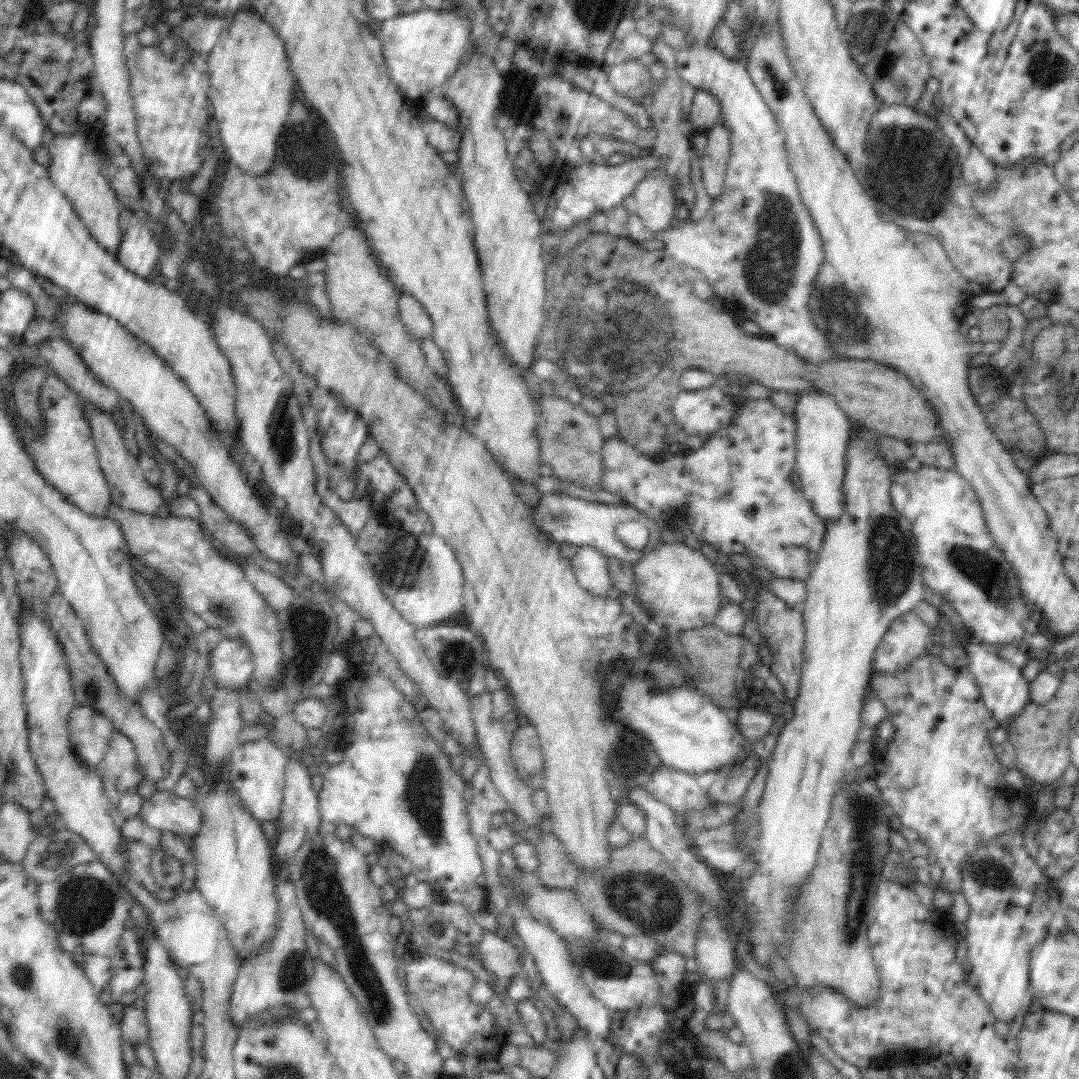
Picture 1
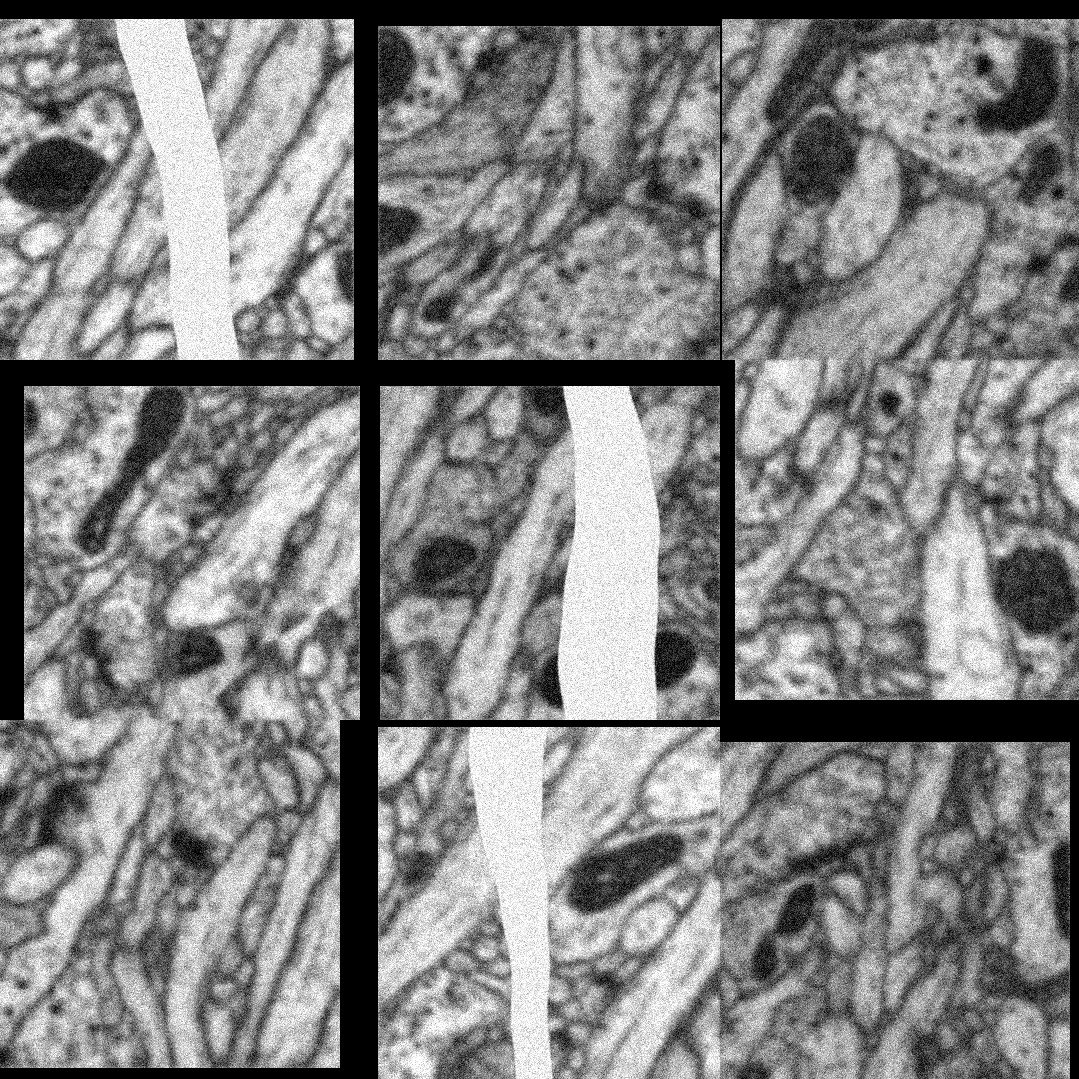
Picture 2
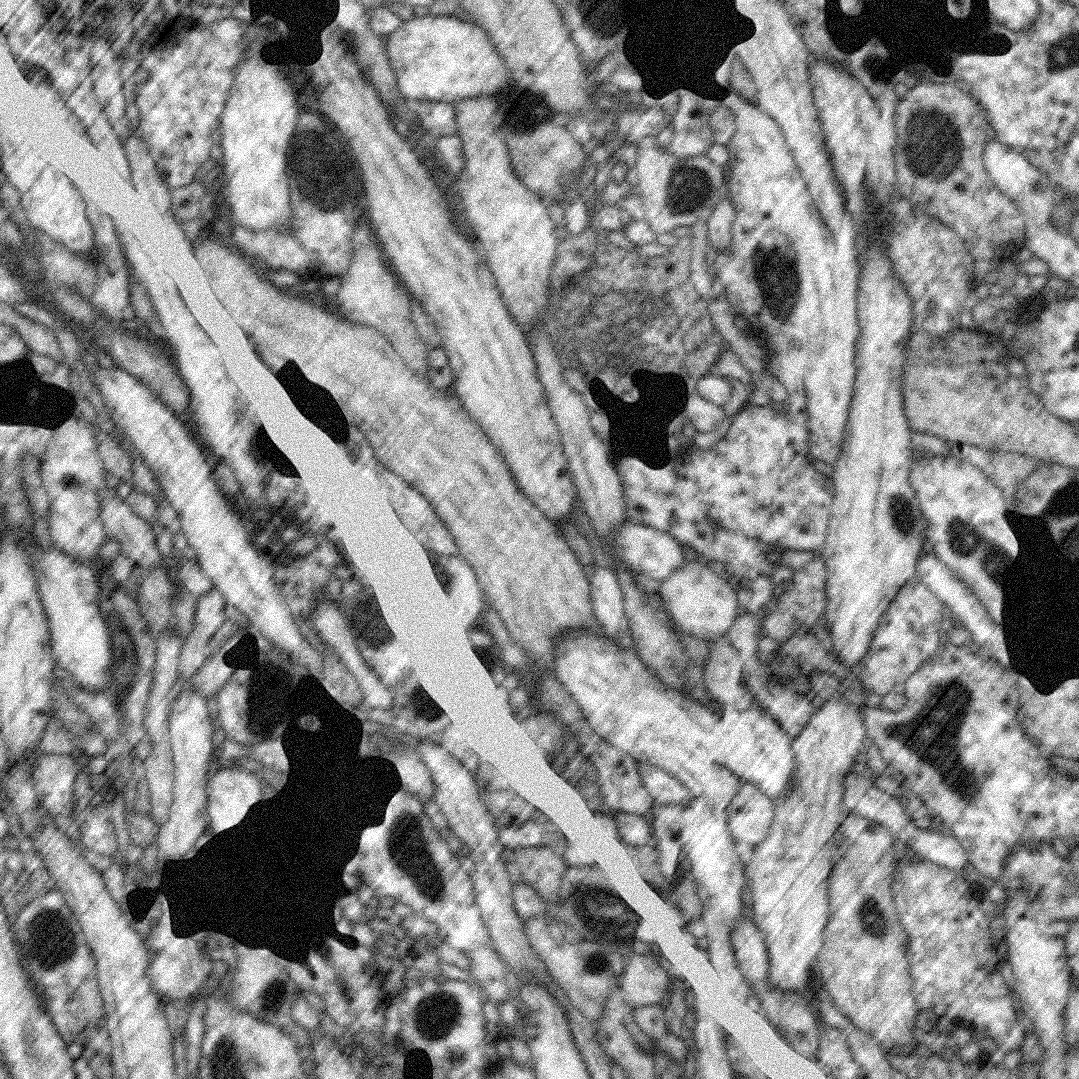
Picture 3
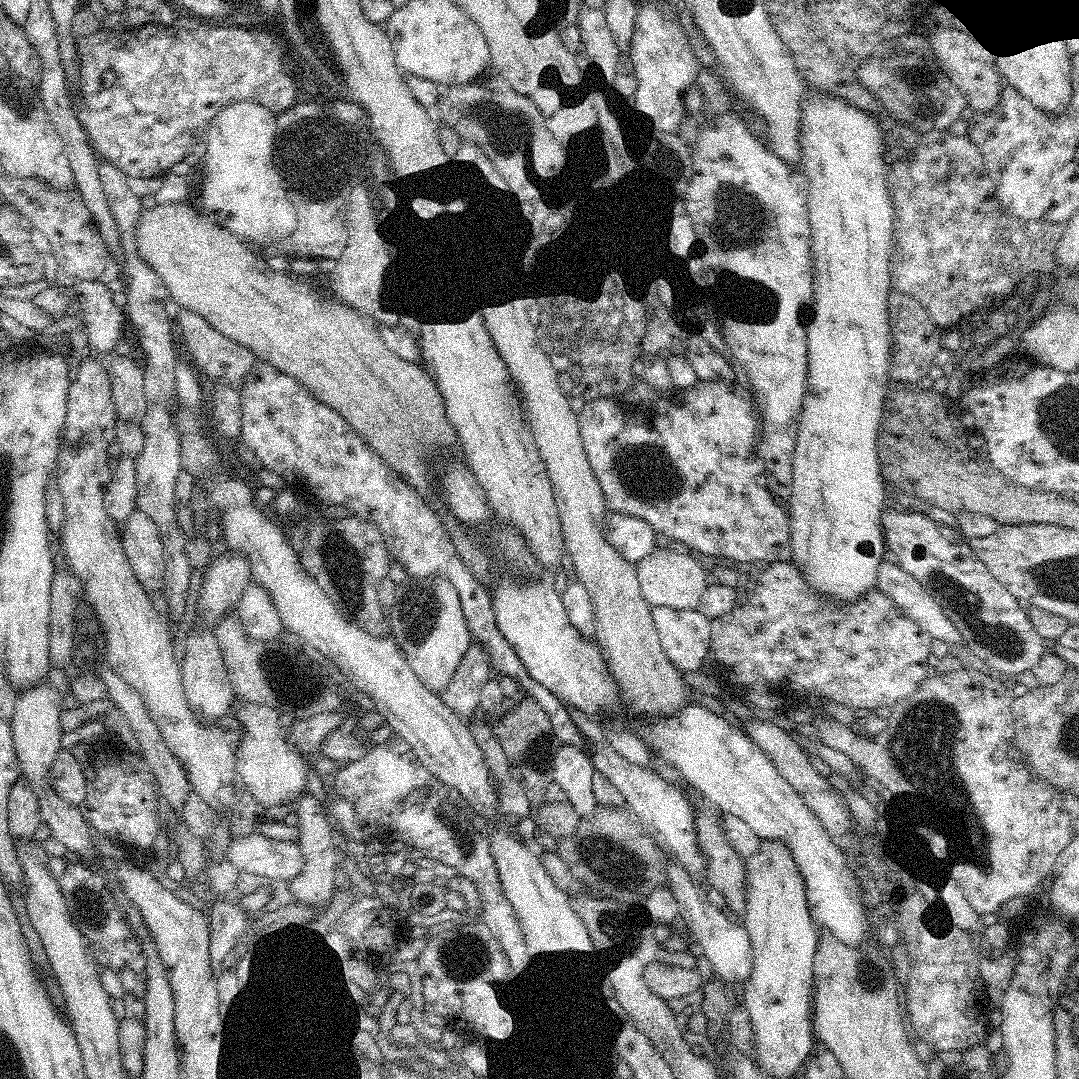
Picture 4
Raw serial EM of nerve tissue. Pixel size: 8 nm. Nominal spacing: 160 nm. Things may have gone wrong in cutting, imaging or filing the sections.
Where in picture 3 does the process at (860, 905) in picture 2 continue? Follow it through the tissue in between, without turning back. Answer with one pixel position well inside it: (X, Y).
(210, 610)

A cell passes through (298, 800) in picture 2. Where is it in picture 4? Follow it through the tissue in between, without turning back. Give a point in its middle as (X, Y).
(67, 780)

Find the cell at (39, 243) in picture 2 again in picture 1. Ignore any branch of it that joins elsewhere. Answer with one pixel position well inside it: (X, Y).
(571, 522)

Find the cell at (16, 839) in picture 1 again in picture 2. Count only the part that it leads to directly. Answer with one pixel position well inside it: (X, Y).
(309, 769)

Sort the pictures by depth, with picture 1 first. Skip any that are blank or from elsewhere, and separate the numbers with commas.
1, 3, 4, 2

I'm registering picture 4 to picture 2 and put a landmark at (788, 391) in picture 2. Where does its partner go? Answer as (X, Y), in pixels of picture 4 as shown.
(1035, 83)

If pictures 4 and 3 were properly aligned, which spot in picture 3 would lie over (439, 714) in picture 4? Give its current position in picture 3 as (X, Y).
(397, 741)

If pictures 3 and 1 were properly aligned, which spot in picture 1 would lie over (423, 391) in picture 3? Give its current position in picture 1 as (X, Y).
(409, 387)

